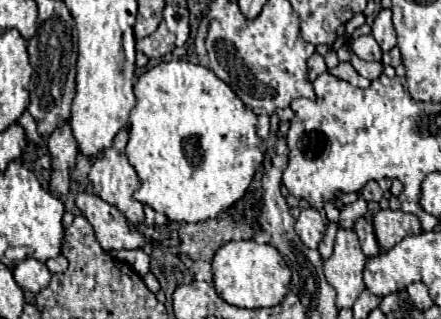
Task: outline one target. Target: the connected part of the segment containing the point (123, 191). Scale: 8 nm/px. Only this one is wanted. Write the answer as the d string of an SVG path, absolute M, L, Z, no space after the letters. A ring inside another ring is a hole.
M121 130L119 136L115 136L113 146L105 148L101 152L101 156L93 160L93 166L91 166L91 172L89 172L89 180L91 180L93 190L95 190L97 196L101 196L107 204L113 204L121 214L125 214L125 218L133 226L137 226L137 224L143 222L143 204L133 200L133 192L141 186L141 180L139 180L135 168L129 164L127 156L123 152L125 144L127 144L127 130Z

